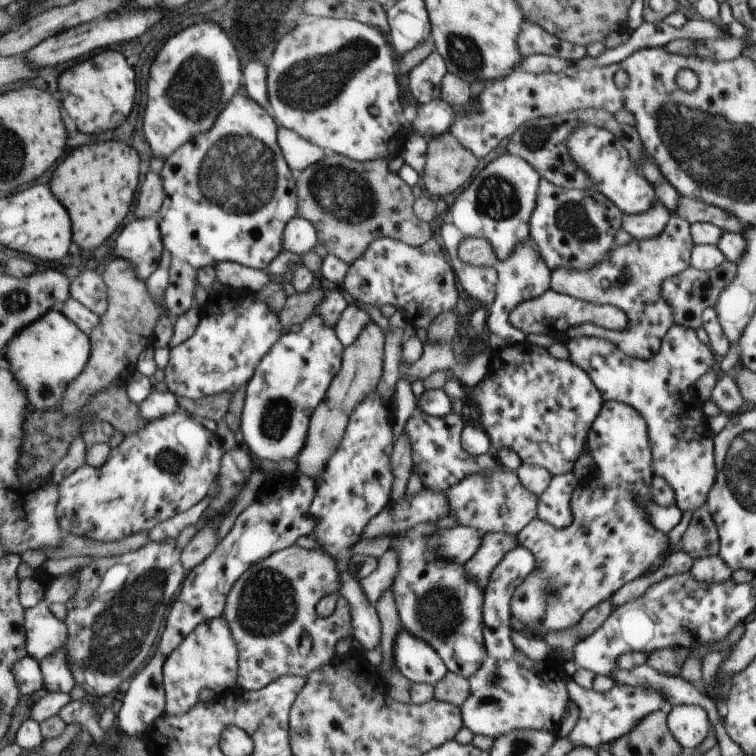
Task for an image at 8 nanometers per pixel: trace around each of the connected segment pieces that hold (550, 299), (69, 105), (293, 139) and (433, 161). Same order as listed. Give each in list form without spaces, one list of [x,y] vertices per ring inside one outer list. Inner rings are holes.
[[[551,289],[545,290],[543,294],[523,301],[513,310],[509,311],[507,316],[509,324],[522,332],[524,335],[530,334],[565,334],[569,327],[577,326],[583,323],[593,324],[604,327],[607,330],[623,330],[627,326],[625,313],[614,306],[597,306],[583,302],[582,300],[570,297],[569,295],[555,292]]]
[[[105,50],[91,60],[85,60],[61,76],[61,100],[65,110],[71,114],[75,124],[85,134],[101,134],[105,130],[117,128],[133,106],[135,82],[133,70],[125,64],[125,58],[117,52]]]
[[[285,127],[277,128],[276,138],[285,162],[288,162],[295,172],[319,162],[327,154],[322,148],[307,142],[304,138],[297,136],[293,130]]]
[[[449,132],[428,139],[426,148],[420,185],[435,200],[463,186],[477,164],[472,151],[465,150]]]

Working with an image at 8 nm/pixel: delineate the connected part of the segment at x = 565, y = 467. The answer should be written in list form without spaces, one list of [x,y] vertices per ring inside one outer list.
[[[527,340],[508,344],[499,350],[491,349],[486,373],[469,389],[464,401],[469,406],[477,404],[480,424],[491,440],[492,453],[500,448],[508,448],[517,454],[521,463],[537,465],[551,475],[561,475],[571,470],[583,450],[583,442],[591,423],[599,414],[599,408],[603,408],[597,388],[581,367],[569,359],[553,358],[547,349],[530,344]]]

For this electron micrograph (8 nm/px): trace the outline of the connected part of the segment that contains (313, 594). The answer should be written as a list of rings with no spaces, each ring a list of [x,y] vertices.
[[[296,545],[249,566],[247,572],[232,586],[222,613],[237,646],[235,685],[238,688],[243,691],[256,691],[284,675],[306,677],[309,673],[323,669],[336,658],[334,647],[339,640],[353,639],[351,608],[344,598],[337,599],[329,616],[321,617],[315,613],[315,604],[323,596],[337,594],[340,588],[339,574],[332,555],[326,555],[325,551],[319,548],[302,549]]]

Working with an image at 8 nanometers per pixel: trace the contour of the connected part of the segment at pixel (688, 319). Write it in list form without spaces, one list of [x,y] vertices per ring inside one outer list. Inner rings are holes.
[[[726,259],[715,269],[700,271],[694,267],[687,267],[685,270],[674,274],[663,282],[663,297],[665,302],[671,307],[674,321],[679,326],[696,330],[701,327],[701,317],[704,309],[715,306],[721,290],[729,286],[736,272],[736,263]]]

